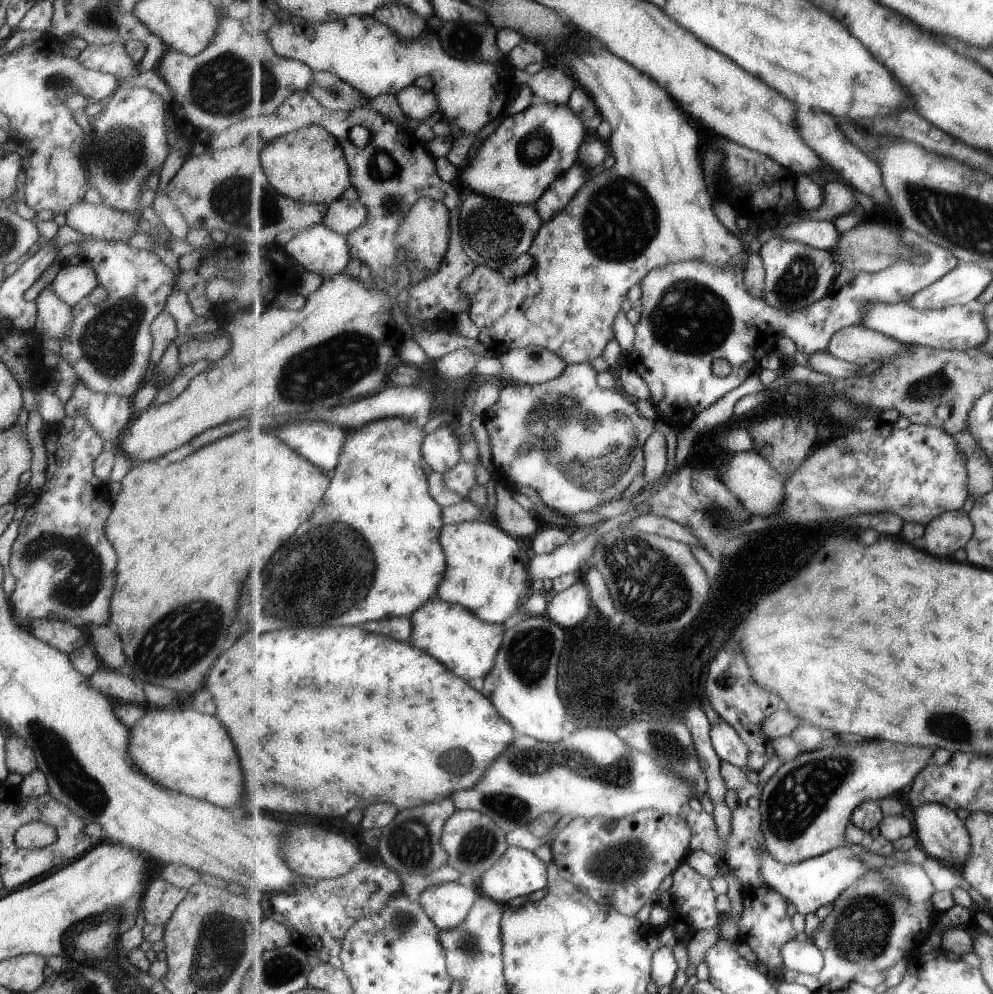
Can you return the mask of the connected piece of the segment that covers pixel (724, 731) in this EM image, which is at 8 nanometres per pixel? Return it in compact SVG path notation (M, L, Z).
M723 718L711 725L711 742L722 760L747 770L750 748L744 738Z

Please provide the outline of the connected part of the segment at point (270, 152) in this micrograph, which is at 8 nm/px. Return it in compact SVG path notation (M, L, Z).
M311 125L288 132L262 149L262 163L271 184L289 198L302 203L327 203L341 198L352 186L350 166L331 131L324 126Z

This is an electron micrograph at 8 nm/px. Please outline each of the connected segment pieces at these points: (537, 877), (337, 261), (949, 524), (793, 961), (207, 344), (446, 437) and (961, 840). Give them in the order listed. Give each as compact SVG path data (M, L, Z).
M511 845L505 854L475 883L480 893L506 904L517 896L528 897L548 886L548 865L534 851Z
M324 222L287 235L281 240L281 246L294 258L297 265L303 266L305 270L312 273L320 274L324 279L345 270L352 259L348 237L331 230L324 225Z
M962 509L947 511L926 526L923 542L931 554L947 558L959 548L965 549L974 537L974 532L975 525L970 513L965 513Z
M808 938L807 942L789 941L782 948L784 965L798 974L816 975L826 963L823 951Z
M221 333L204 341L191 339L178 346L178 362L180 367L192 362L204 360L207 363L219 360L230 347L230 339Z
M437 428L428 434L422 451L424 460L432 470L441 474L462 461L462 443L451 428Z
M927 803L917 810L914 810L912 820L914 820L914 824L916 825L915 833L918 836L918 840L928 855L931 855L933 858L938 858L944 864L955 869L962 870L964 868L968 858L972 855L972 838L966 821L961 820L961 818L957 816L957 811L939 803Z

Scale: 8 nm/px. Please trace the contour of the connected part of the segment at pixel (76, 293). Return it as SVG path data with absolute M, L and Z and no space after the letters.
M70 260L62 264L49 285L61 302L72 307L97 286L97 277L89 265Z

